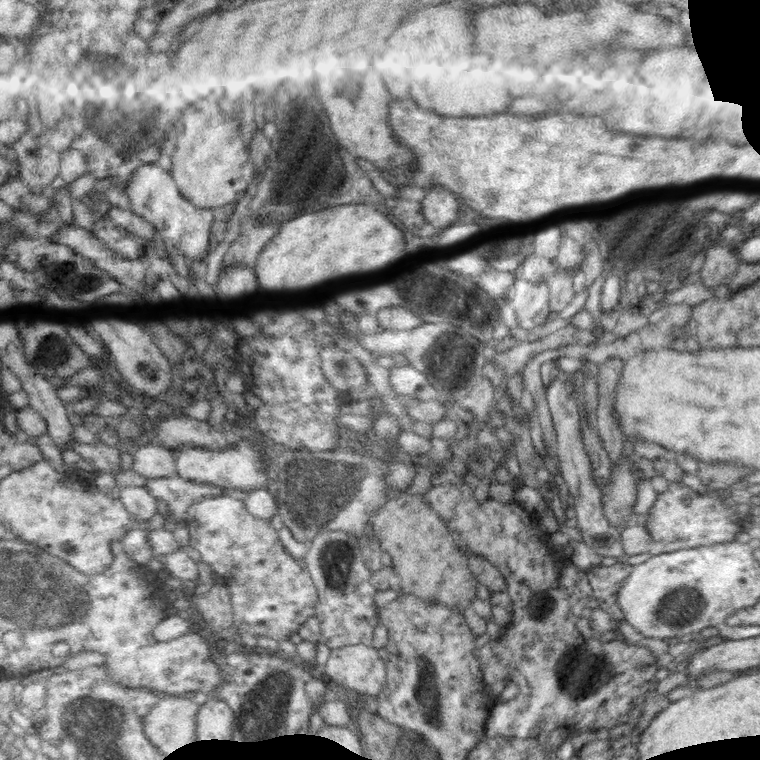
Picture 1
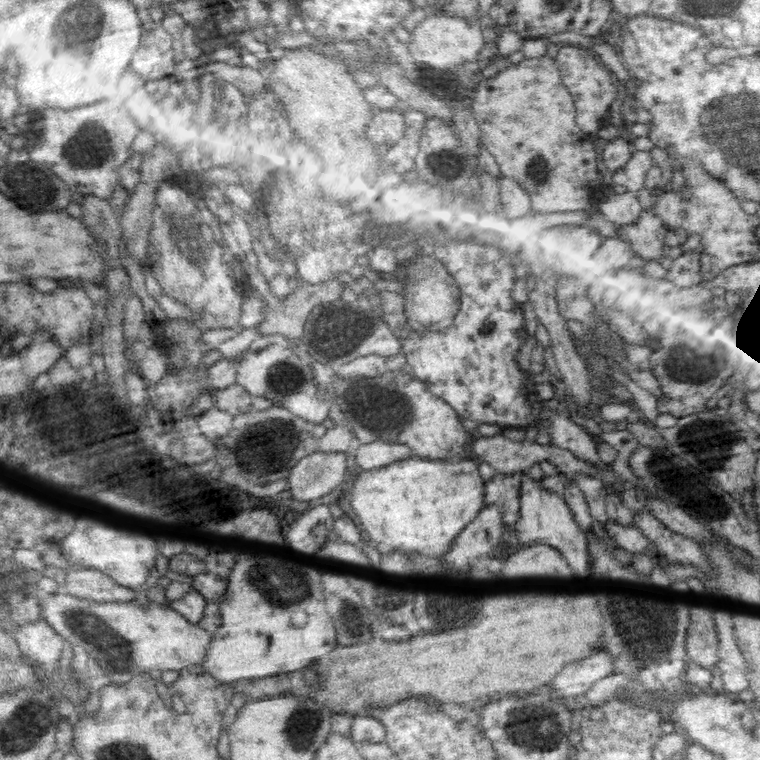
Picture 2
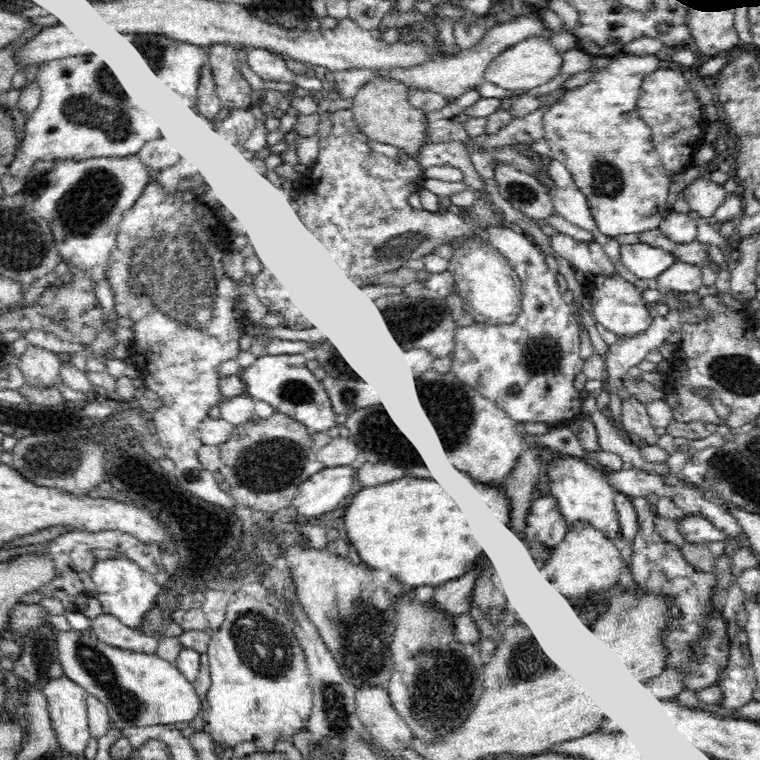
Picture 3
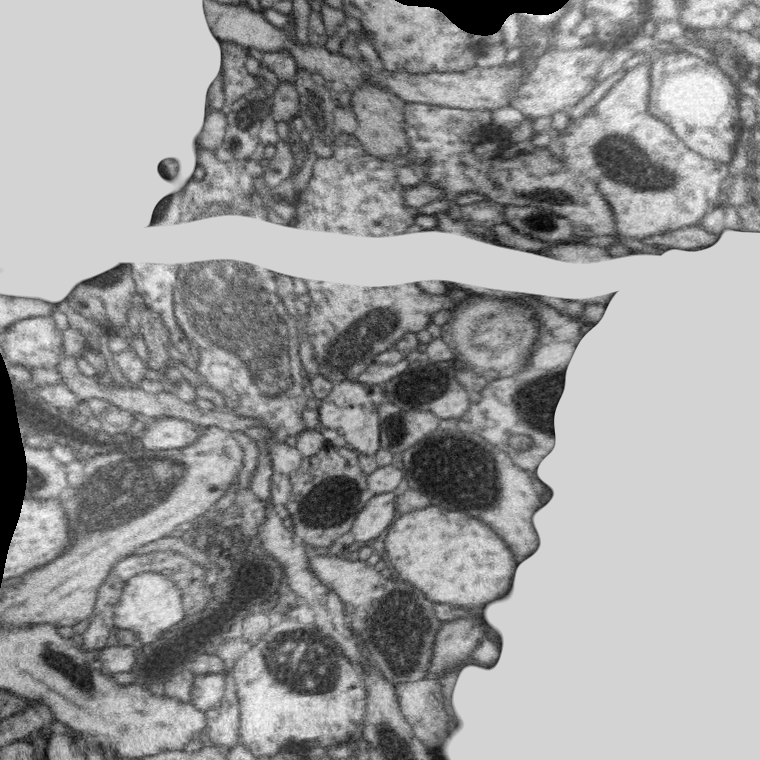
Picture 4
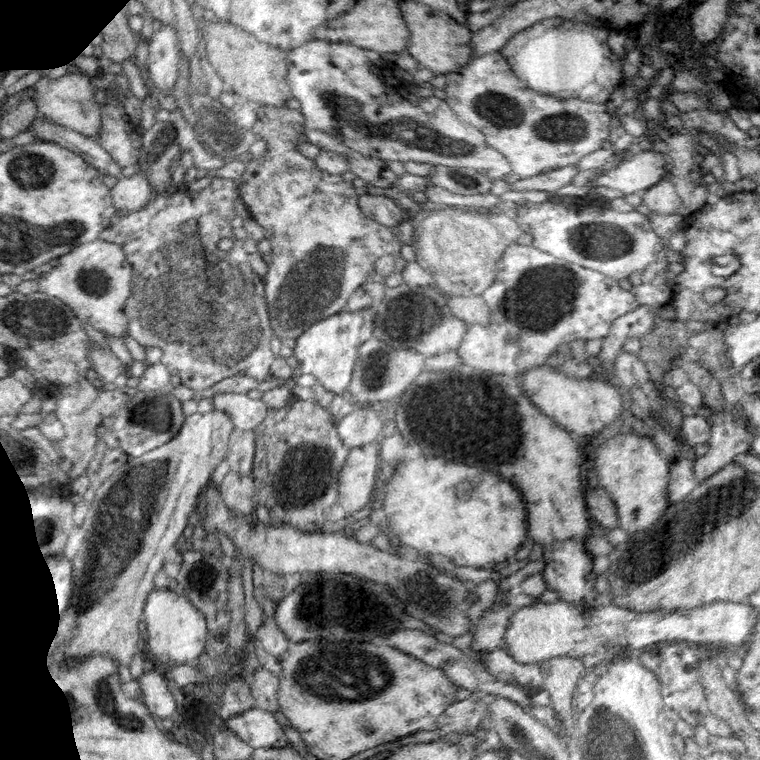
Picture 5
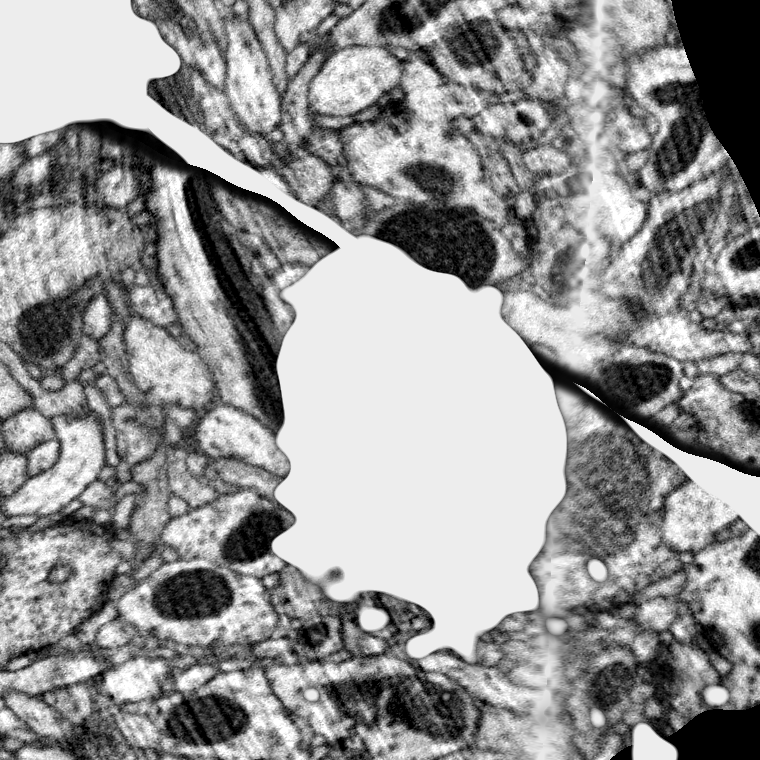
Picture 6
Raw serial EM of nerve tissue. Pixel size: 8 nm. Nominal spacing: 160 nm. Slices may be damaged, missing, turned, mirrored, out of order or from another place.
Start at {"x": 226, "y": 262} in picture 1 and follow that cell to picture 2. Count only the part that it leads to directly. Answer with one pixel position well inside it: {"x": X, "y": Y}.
{"x": 483, "y": 535}

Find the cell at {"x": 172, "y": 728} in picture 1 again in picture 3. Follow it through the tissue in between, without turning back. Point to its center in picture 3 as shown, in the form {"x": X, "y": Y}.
{"x": 712, "y": 20}

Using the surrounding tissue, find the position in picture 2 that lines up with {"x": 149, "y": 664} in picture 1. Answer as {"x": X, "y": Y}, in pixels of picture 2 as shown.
{"x": 653, "y": 50}

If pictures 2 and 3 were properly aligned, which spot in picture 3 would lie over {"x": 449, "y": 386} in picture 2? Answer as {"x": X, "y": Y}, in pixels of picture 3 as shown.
{"x": 496, "y": 389}

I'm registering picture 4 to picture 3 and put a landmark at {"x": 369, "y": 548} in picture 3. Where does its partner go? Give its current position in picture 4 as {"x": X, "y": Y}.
{"x": 412, "y": 569}

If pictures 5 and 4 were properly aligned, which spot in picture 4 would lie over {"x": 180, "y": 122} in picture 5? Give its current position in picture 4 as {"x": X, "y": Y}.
{"x": 285, "y": 92}

